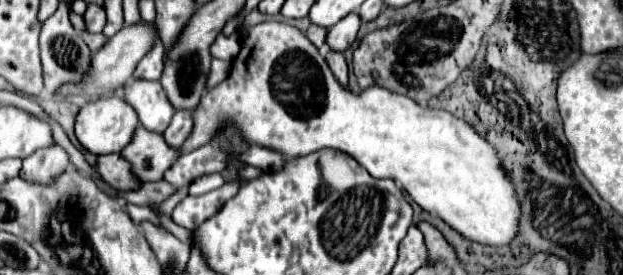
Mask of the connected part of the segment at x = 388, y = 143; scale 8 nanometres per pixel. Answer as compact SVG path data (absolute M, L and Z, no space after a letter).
M263 22L263 24L257 24L253 26L245 36L241 36L241 52L239 56L233 60L231 64L231 72L229 76L217 84L213 90L205 92L205 96L201 98L201 104L199 104L199 110L195 112L195 128L189 136L189 140L185 140L185 144L181 146L181 154L183 152L191 152L207 142L211 142L213 134L225 124L233 120L237 124L237 128L243 132L243 136L247 138L249 144L261 144L265 148L273 148L277 152L281 152L285 158L295 158L295 156L305 156L305 154L311 154L311 152L317 152L317 150L323 150L323 148L333 148L333 150L341 150L349 156L353 156L373 178L391 178L395 182L399 182L405 192L425 210L425 212L435 212L445 224L453 226L461 236L473 240L473 242L479 242L479 244L487 244L487 246L505 246L505 244L511 244L517 234L519 234L519 218L521 218L521 202L517 200L517 190L513 188L513 180L511 176L507 174L505 166L501 164L501 158L497 156L495 148L471 126L467 124L465 120L453 116L451 112L447 110L435 110L435 108L421 108L415 100L407 98L407 96L401 96L401 94L395 94L395 92L389 92L381 86L371 86L367 90L363 90L363 94L349 94L343 86L339 86L339 82L335 80L335 76L331 74L325 58L319 54L319 50L305 38L303 32L299 32L297 28L289 26L289 24L283 24L283 22Z

